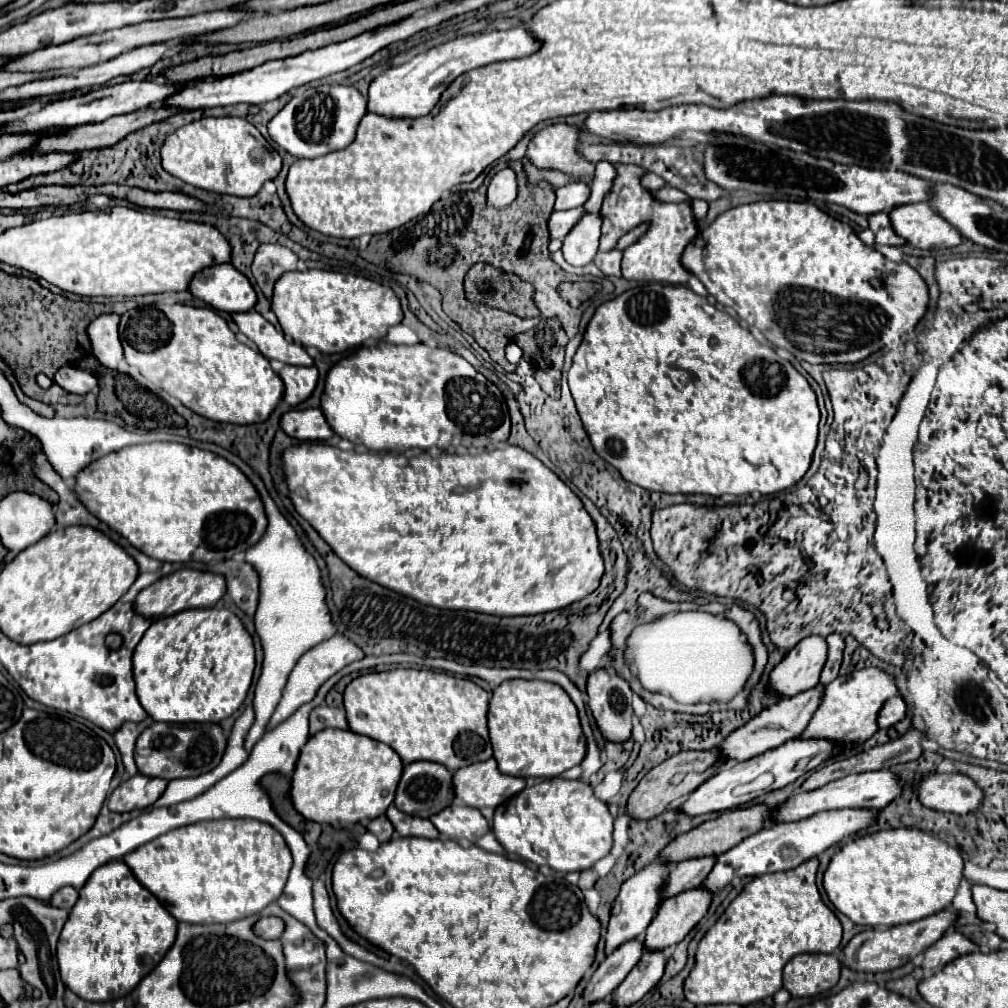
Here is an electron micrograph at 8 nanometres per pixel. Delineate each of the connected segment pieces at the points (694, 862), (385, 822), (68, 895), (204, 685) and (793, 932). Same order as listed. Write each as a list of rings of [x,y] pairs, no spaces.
[[[715,855],[679,861],[677,867],[673,867],[673,875],[669,875],[669,895],[665,895],[665,899],[673,897],[675,893],[699,887],[707,879],[715,863],[717,863]]]
[[[381,815],[381,817],[377,817],[377,819],[373,819],[371,823],[369,823],[369,827],[367,827],[373,835],[377,835],[377,839],[381,841],[381,843],[385,843],[385,841],[389,841],[391,839],[391,835],[393,835],[393,825],[391,825],[391,821],[385,817],[385,815]]]
[[[63,887],[57,895],[53,895],[51,905],[71,911],[71,907],[73,907],[75,901],[77,901],[77,897],[79,897],[79,895],[77,895],[77,889],[73,889],[73,887]]]
[[[227,607],[187,609],[153,621],[133,655],[137,697],[155,721],[165,723],[221,723],[245,701],[253,671],[253,639]]]
[[[809,859],[793,871],[779,871],[755,877],[731,901],[719,921],[707,931],[697,947],[697,963],[685,979],[685,999],[695,1005],[735,1003],[751,1005],[765,997],[773,997],[781,985],[781,971],[789,959],[799,953],[835,953],[841,943],[841,923],[833,911],[823,903],[815,885],[819,859]]]

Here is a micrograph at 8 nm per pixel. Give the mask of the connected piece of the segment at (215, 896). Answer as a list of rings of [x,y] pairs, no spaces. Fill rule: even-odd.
[[[253,819],[185,825],[131,851],[123,861],[177,921],[187,923],[231,923],[259,913],[279,899],[293,865],[283,835]]]

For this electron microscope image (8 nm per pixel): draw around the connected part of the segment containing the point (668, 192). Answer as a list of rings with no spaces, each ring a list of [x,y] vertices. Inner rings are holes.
[[[665,187],[665,189],[657,191],[657,197],[659,197],[661,201],[669,201],[669,203],[683,203],[683,201],[691,203],[691,201],[693,201],[693,199],[689,199],[683,191],[677,191],[677,189],[673,189],[673,187]]]

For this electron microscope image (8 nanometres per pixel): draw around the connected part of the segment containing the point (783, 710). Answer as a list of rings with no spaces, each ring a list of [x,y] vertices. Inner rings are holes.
[[[817,683],[809,691],[803,691],[803,693],[795,695],[795,697],[785,697],[779,703],[763,709],[757,717],[753,717],[749,723],[739,727],[739,731],[733,731],[733,735],[729,735],[729,739],[725,739],[725,743],[721,745],[725,757],[735,759],[735,761],[747,761],[747,759],[751,759],[755,755],[761,755],[761,753],[765,753],[765,751],[769,751],[773,747],[783,745],[785,741],[789,741],[793,737],[799,737],[805,731],[807,723],[811,721],[813,713],[817,711],[817,707],[821,705],[823,691],[825,691],[825,687],[821,683]]]

